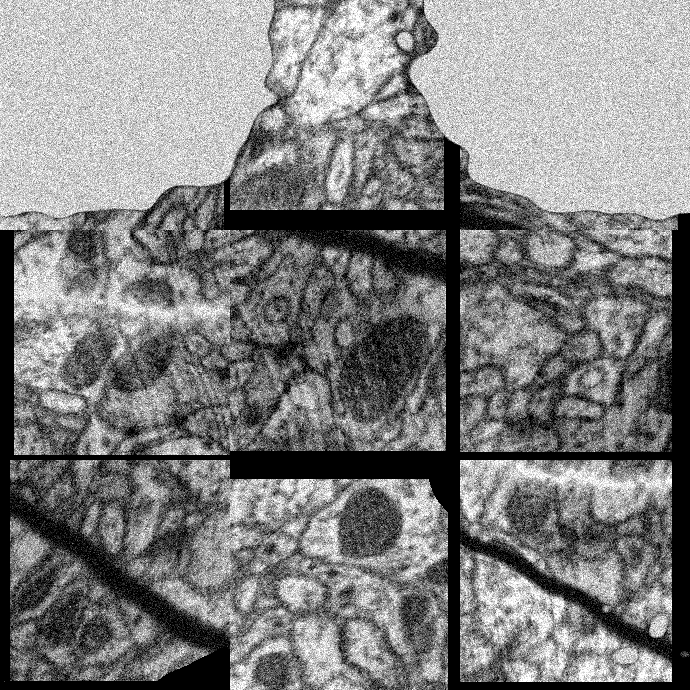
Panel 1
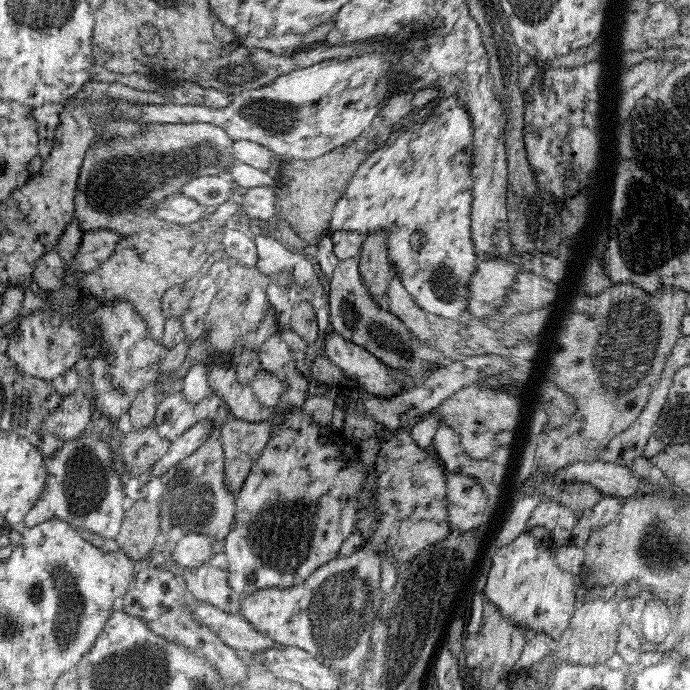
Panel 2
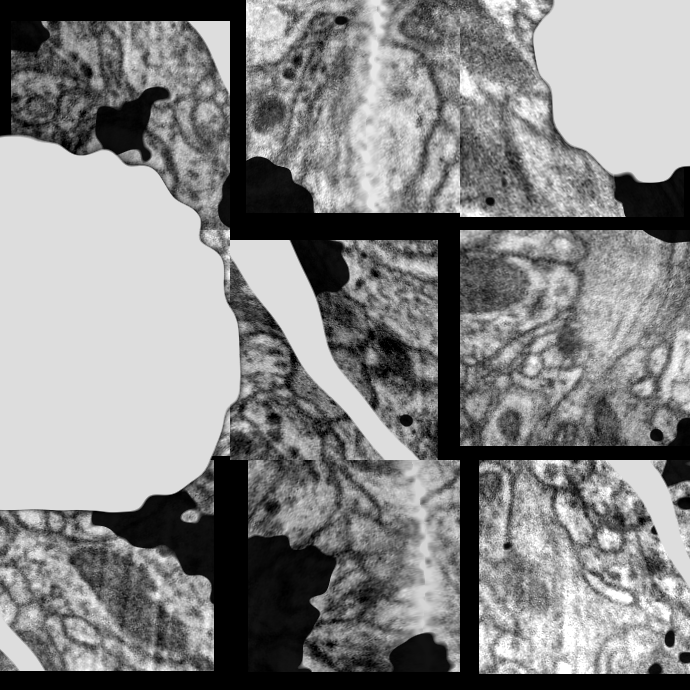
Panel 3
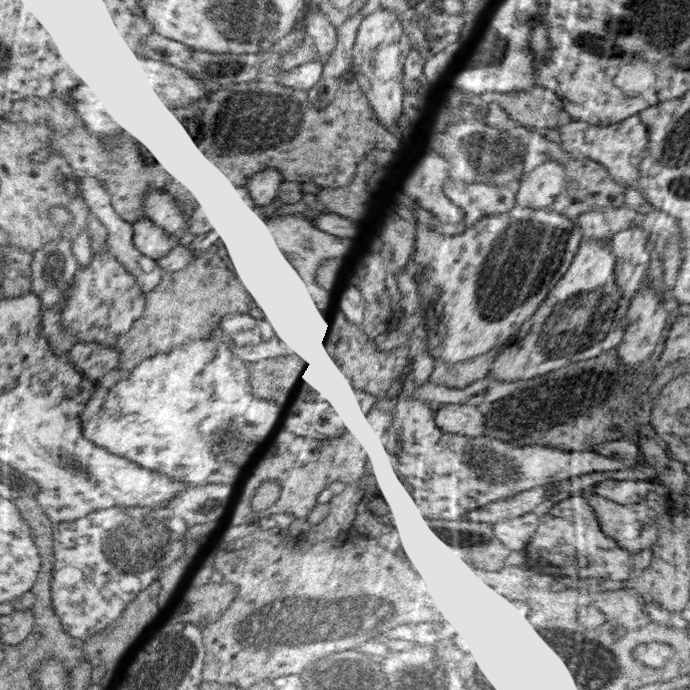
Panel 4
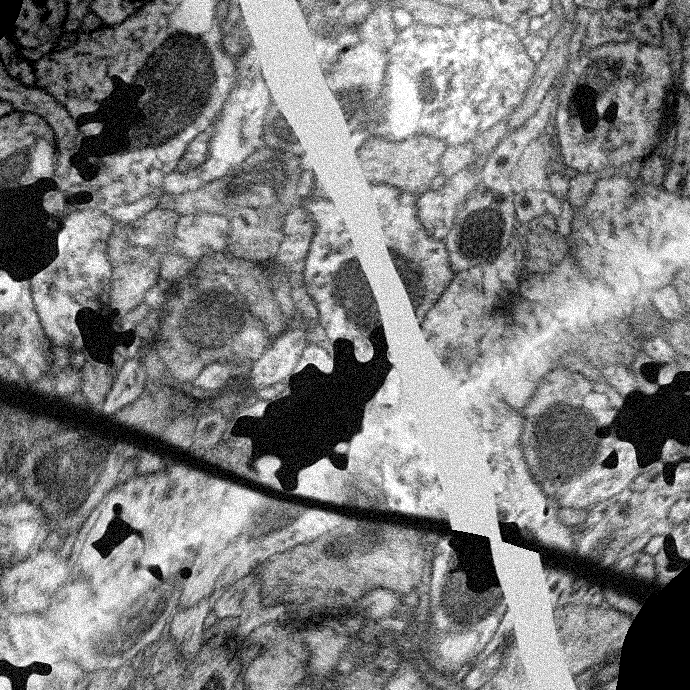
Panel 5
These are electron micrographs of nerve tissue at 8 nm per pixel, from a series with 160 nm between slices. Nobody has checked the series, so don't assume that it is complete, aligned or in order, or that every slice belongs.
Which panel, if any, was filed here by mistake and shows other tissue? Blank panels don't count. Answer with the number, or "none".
none

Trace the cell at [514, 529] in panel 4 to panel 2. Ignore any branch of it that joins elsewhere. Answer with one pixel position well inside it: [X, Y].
[562, 521]

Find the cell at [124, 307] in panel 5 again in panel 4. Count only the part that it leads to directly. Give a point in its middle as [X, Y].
[253, 126]

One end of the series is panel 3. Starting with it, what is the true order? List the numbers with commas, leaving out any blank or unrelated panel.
3, 5, 1, 2, 4

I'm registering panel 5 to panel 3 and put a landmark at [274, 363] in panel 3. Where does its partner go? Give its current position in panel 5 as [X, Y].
[389, 190]

